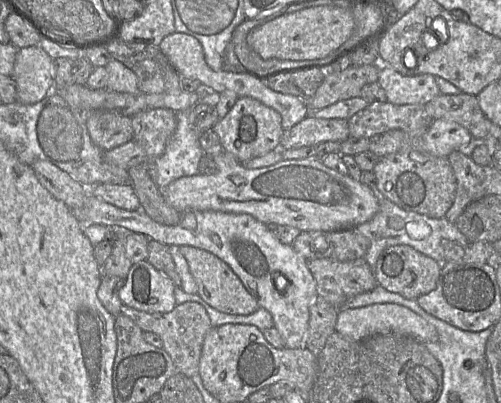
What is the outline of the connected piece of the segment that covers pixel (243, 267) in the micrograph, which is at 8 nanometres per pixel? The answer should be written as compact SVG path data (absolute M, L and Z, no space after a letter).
M90 193L81 208L71 211L81 224L119 227L145 234L149 239L169 247L172 245L192 246L212 253L229 265L248 292L256 298L259 306L270 312L274 327L279 331L285 348L306 347L309 308L318 296L316 281L307 267L306 260L294 250L292 245L281 243L268 225L250 214L187 211L180 214L180 219L194 212L196 216L196 227L188 229L181 223L160 224L149 217L141 206L138 210L121 209Z

